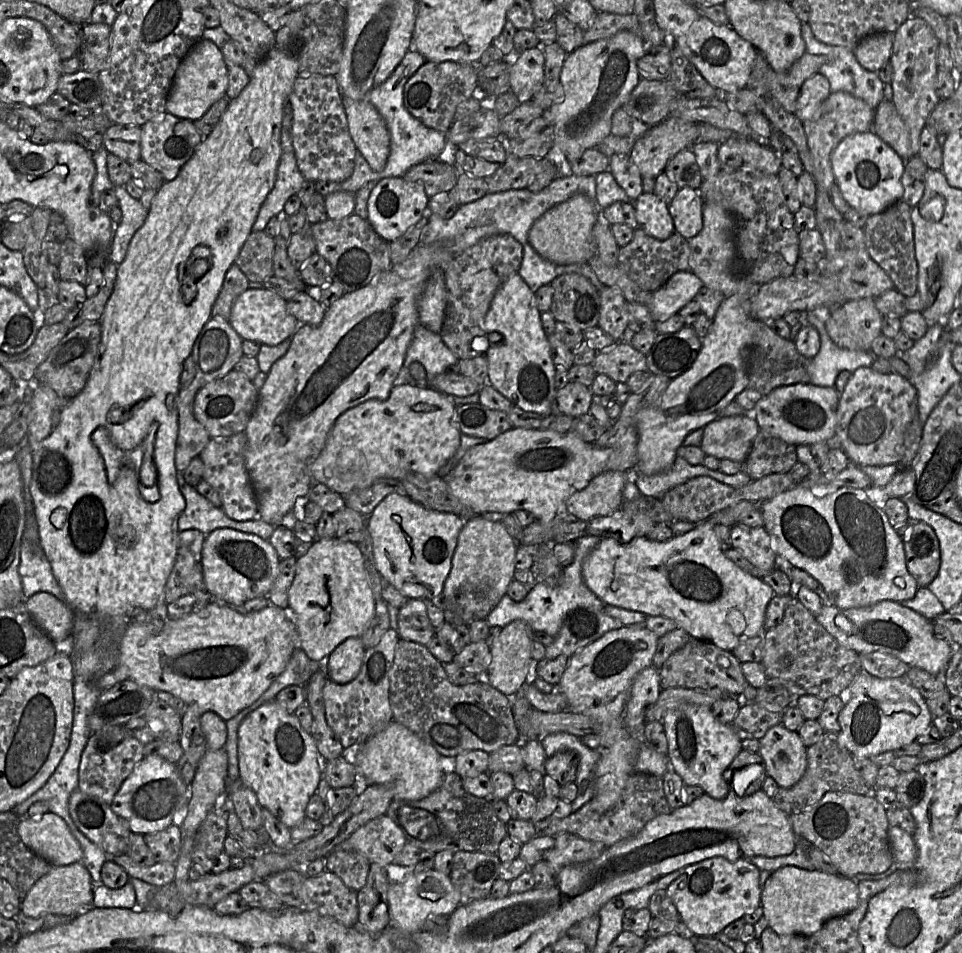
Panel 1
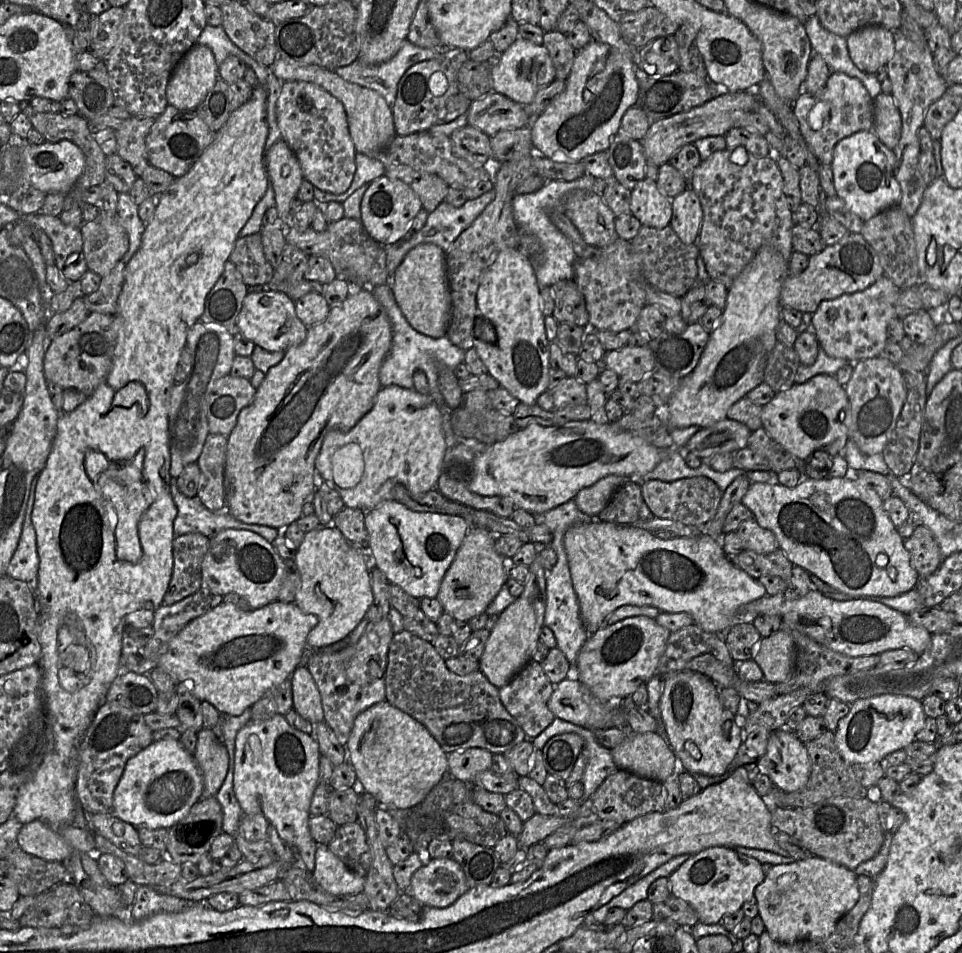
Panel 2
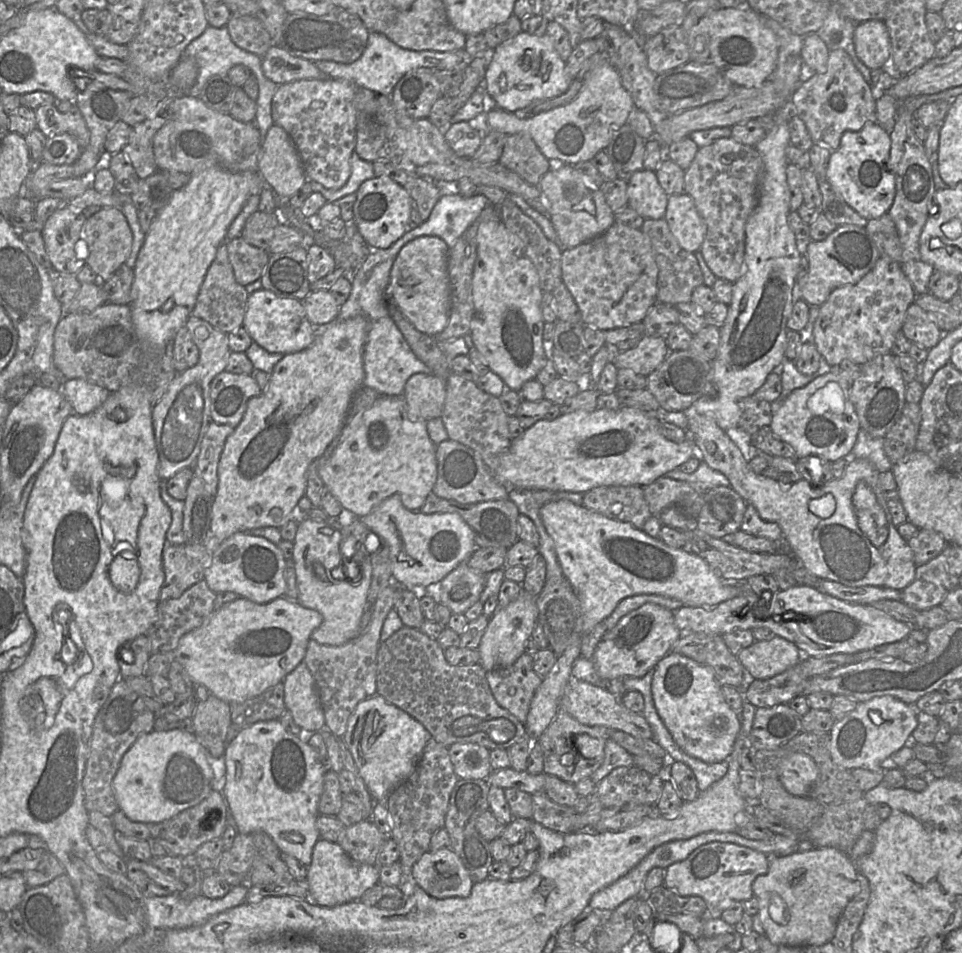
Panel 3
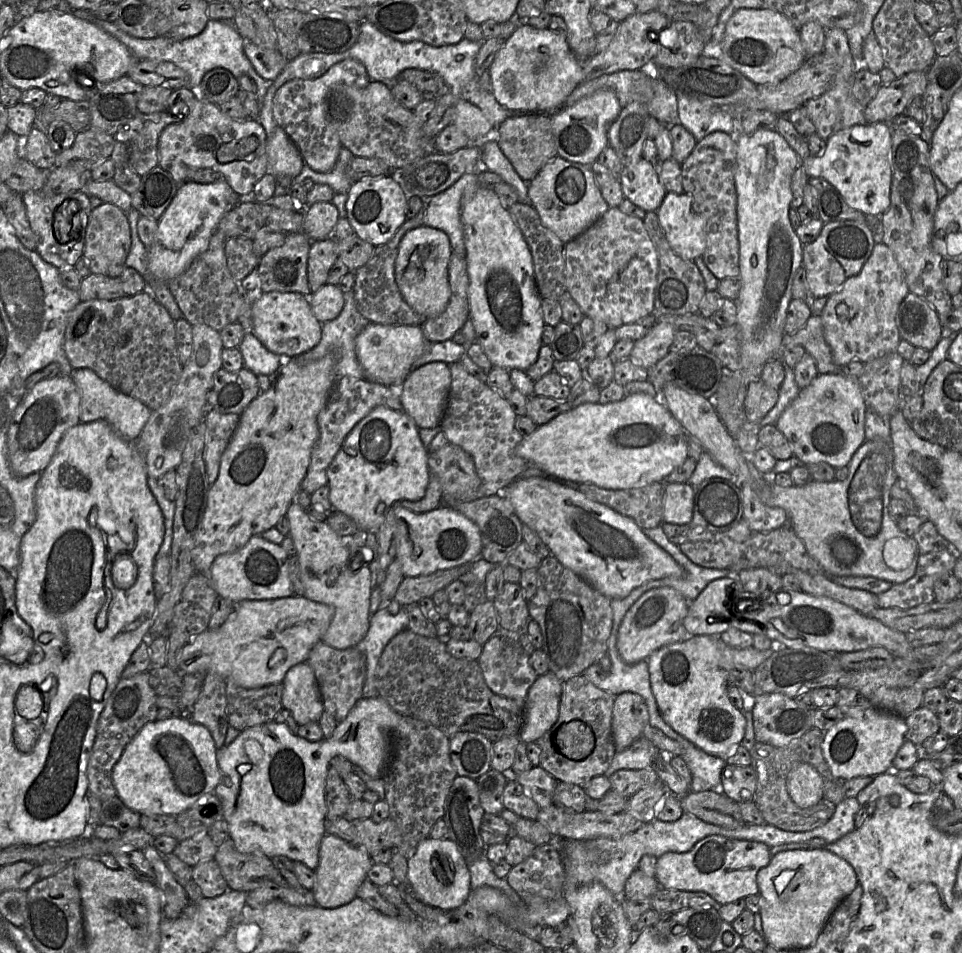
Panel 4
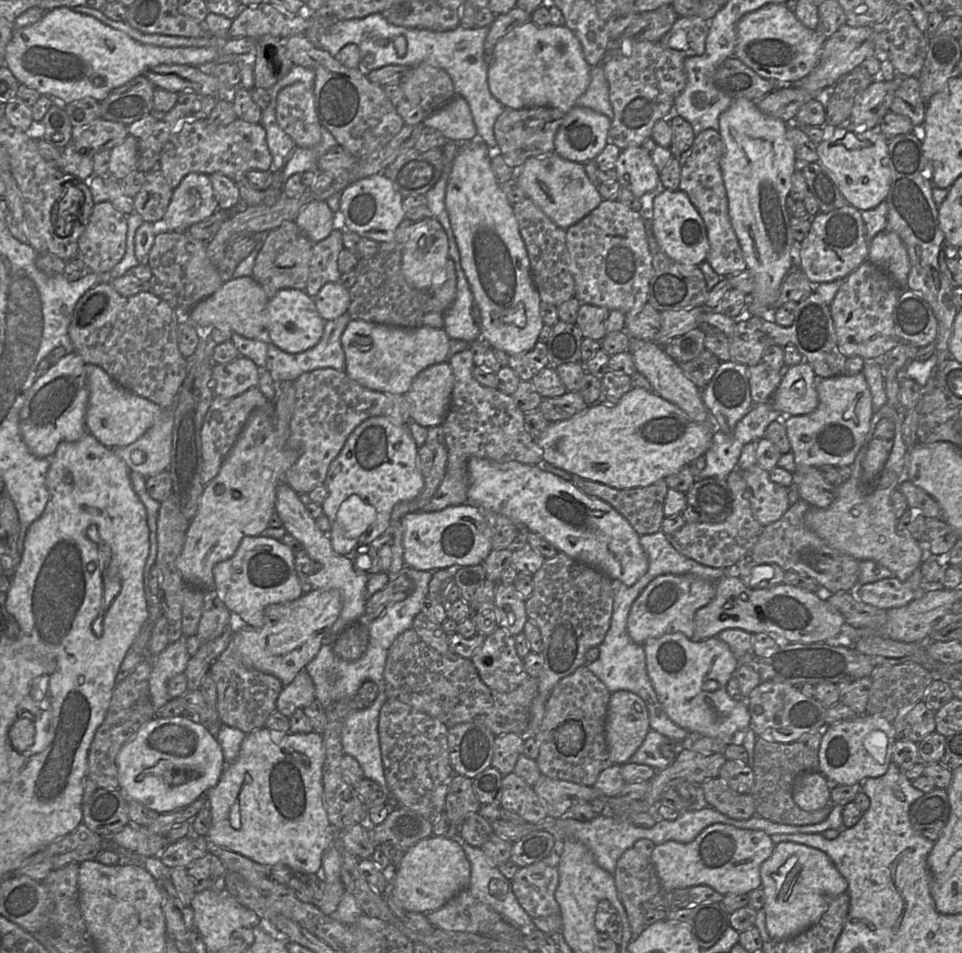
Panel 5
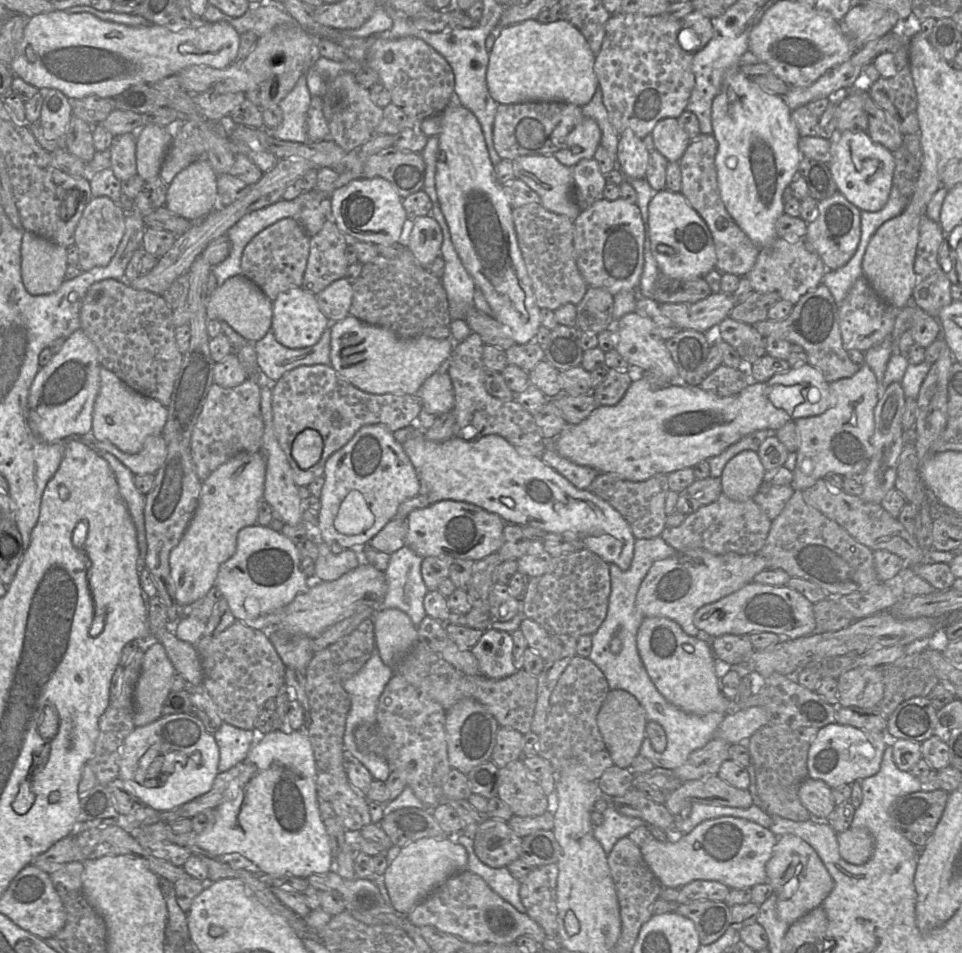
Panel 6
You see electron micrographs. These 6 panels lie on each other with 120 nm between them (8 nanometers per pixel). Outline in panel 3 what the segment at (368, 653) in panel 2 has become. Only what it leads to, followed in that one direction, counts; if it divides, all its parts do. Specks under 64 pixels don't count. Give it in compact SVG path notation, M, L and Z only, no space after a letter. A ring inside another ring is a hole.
M396 584L384 588L373 604L371 620L365 633L340 646L327 646L310 639L304 662L312 674L324 711L325 729L342 739L350 715L357 704L376 695L377 652L383 623L394 605Z

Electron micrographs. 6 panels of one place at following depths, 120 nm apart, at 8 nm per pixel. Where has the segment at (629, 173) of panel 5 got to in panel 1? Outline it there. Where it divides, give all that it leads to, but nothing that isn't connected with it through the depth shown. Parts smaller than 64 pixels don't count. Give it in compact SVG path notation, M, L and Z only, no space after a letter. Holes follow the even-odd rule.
M654 192L641 193L634 201L634 209L638 227L648 235L665 240L675 231L668 204Z

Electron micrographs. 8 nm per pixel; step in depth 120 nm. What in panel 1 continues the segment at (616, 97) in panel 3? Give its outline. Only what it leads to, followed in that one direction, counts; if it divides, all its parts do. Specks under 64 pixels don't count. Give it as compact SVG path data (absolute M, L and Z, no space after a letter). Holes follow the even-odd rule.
M621 31L611 37L600 39L589 44L581 45L567 55L560 74L560 86L558 88L558 97L555 99L555 102L547 110L544 110L544 113L542 115L543 117L551 121L554 127L553 147L545 158L550 159L555 165L557 165L557 176L558 176L558 163L562 161L562 158L564 158L567 162L572 162L578 159L586 149L597 147L597 145L605 137L611 134L611 123L614 112L625 104L631 92L633 91L633 89L636 87L636 85L640 80L637 61L642 56L645 55L646 47L647 47L646 43L639 36L629 31Z

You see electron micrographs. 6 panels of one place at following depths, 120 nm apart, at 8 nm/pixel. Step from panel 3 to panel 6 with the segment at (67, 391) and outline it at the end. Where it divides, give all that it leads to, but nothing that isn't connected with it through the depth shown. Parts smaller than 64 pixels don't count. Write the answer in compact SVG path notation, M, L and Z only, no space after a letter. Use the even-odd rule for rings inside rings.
M101 366L99 372L100 387L94 402L91 432L97 441L110 442L125 453L136 454L149 436L162 435L167 408L158 400L136 392L105 367Z

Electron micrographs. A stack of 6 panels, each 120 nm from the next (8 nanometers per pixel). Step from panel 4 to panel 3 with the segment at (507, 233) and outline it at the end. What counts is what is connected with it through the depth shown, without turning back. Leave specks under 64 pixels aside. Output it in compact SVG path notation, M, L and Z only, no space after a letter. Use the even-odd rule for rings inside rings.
M501 220L481 223L477 232L477 258L472 276L474 315L470 334L487 364L505 383L507 389L519 392L523 384L535 379L546 362L543 347L542 294L537 270L526 255L520 238L509 231Z

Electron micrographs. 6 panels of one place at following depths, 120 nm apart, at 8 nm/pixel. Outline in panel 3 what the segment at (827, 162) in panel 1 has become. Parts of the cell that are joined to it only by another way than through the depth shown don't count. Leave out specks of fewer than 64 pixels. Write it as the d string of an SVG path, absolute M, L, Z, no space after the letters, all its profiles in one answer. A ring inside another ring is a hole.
M842 49L829 52L827 70L824 73L814 73L808 80L799 84L792 94L792 103L793 113L804 121L813 144L825 145L832 152L839 147L845 131L859 131L867 123L876 123L876 92L864 80L848 53Z

